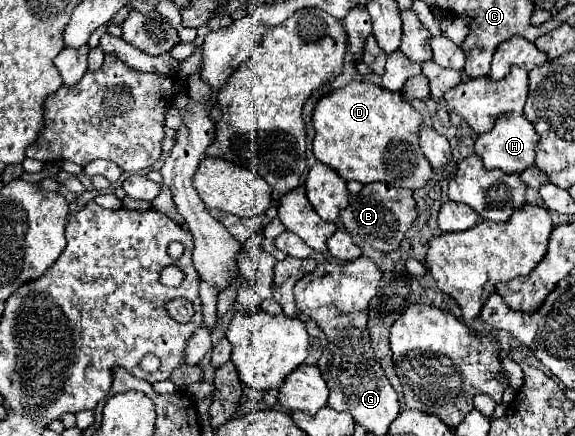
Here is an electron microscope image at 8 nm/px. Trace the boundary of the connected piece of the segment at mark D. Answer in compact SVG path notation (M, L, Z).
M349 82L317 102L313 126L315 158L333 168L347 182L385 182L397 188L421 190L435 176L419 148L423 116L399 92L383 90L371 82Z

